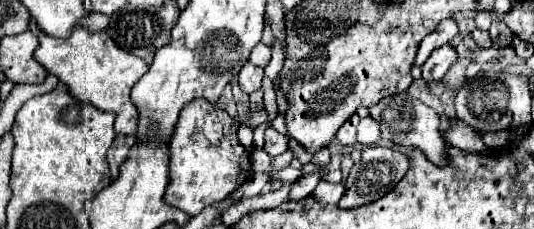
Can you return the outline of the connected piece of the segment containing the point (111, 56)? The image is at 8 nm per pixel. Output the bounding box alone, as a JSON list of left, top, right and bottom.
[29,20,149,136]

